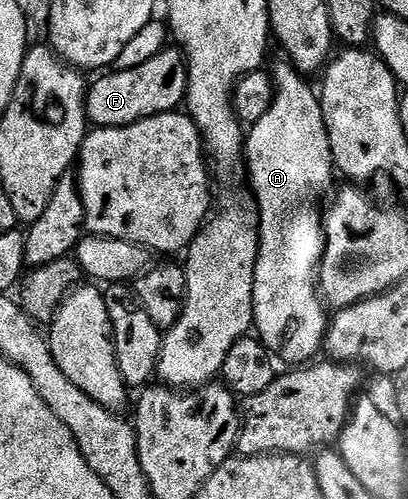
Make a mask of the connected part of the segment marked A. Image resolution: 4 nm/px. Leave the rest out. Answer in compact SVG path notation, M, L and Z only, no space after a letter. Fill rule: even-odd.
M285 60L271 70L271 77L277 89L273 103L255 125L248 127L243 151L248 177L253 177L259 215L257 260L253 265L253 325L256 337L274 359L293 362L289 364L309 364L318 357L317 353L322 353L327 329L327 306L319 293L317 261L323 258L321 197L335 179L335 167L318 91L314 87L312 90L301 71Z

